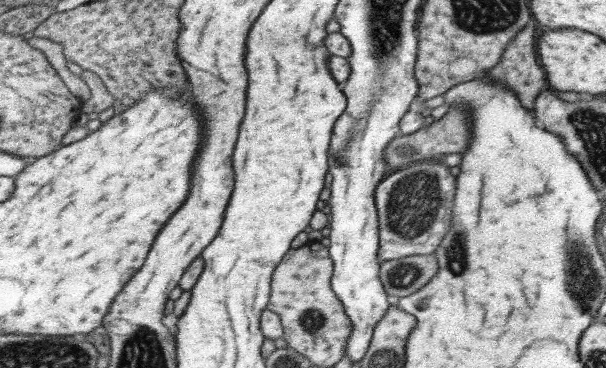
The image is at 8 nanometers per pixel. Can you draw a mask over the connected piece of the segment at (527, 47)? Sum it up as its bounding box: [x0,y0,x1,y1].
[488,26,549,108]

